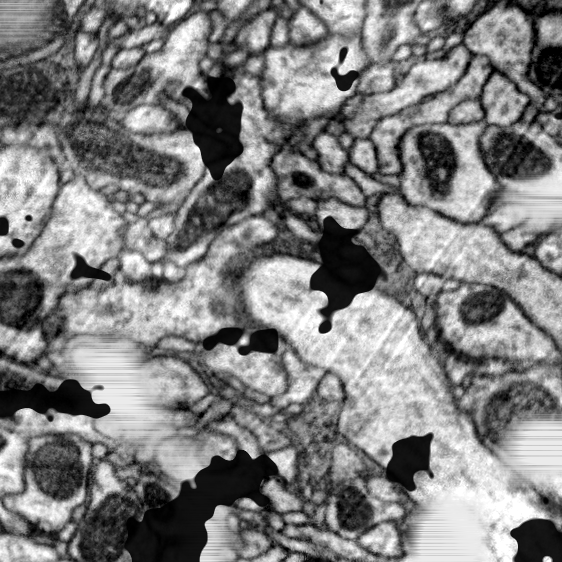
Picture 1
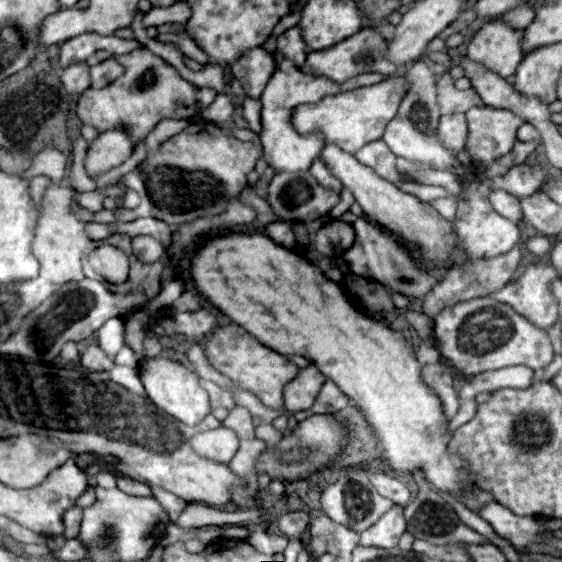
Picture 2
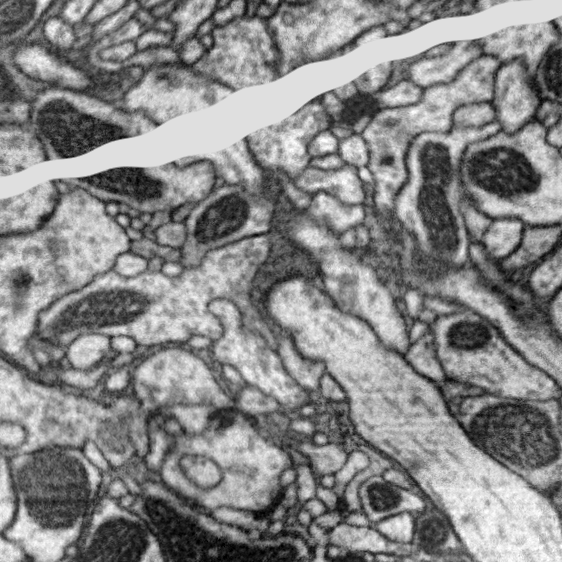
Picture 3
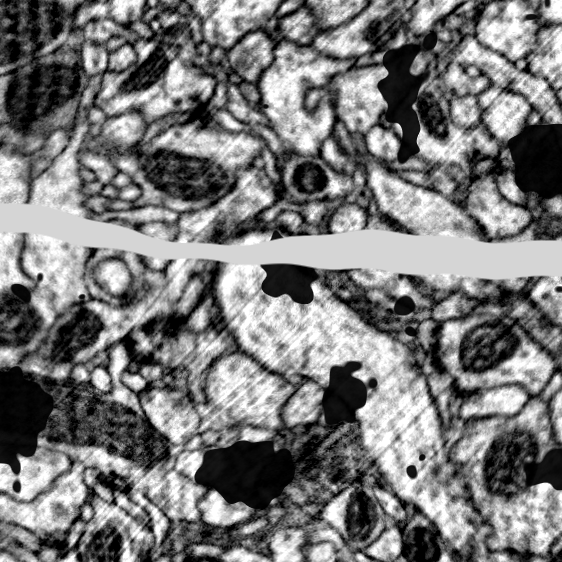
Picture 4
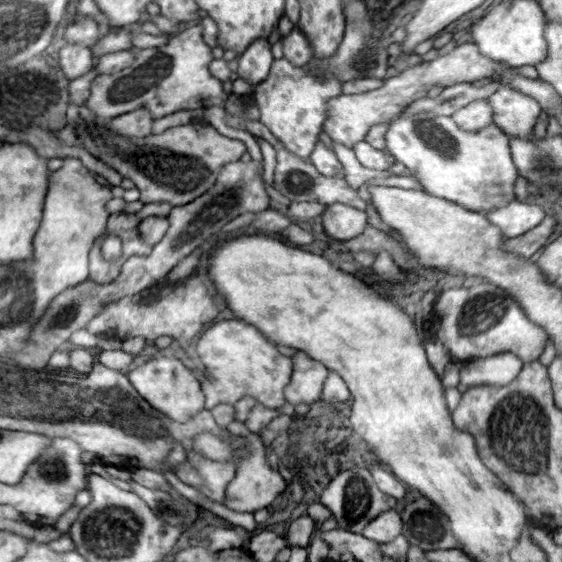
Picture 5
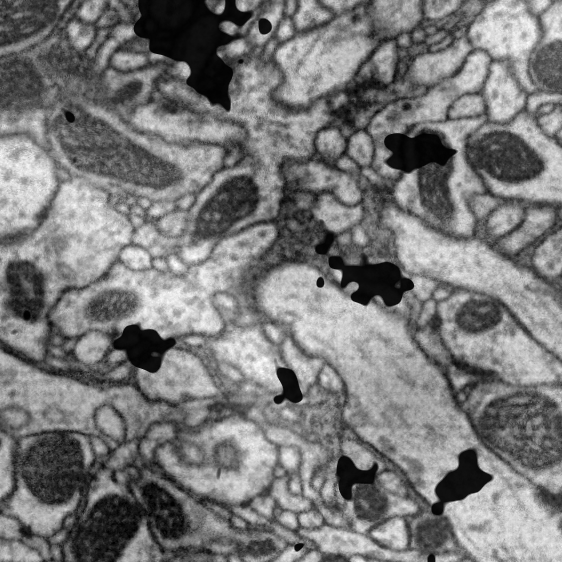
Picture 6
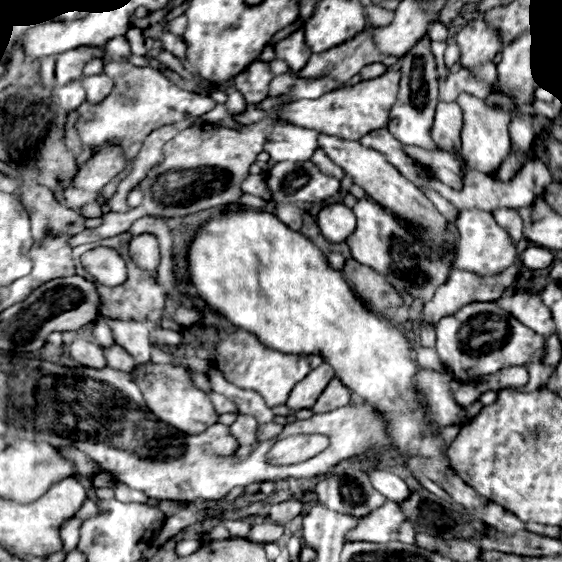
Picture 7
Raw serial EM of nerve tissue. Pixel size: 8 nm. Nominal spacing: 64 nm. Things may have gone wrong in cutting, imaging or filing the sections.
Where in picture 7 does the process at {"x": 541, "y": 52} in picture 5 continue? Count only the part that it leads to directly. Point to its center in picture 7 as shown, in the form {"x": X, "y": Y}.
{"x": 477, "y": 45}

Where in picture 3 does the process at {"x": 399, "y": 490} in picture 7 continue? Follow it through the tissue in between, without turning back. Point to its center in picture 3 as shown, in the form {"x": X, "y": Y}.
{"x": 398, "y": 479}

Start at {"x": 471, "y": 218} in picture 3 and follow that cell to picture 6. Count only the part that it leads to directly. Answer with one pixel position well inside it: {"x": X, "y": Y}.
{"x": 482, "y": 205}

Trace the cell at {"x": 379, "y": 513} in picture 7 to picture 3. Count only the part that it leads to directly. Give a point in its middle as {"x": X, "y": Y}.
{"x": 401, "y": 528}

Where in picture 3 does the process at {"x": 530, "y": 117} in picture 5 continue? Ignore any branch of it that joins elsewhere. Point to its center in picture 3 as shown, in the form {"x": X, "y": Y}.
{"x": 515, "y": 101}

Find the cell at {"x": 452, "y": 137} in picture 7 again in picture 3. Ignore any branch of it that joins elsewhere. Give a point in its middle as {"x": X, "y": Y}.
{"x": 475, "y": 116}

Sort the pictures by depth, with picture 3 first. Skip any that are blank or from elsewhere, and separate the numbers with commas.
3, 6, 1, 5, 4, 2, 7

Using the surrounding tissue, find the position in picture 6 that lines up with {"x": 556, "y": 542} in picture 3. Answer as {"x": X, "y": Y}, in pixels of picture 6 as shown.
{"x": 561, "y": 548}

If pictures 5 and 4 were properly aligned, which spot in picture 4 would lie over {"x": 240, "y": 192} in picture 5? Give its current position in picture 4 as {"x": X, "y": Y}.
{"x": 254, "y": 192}

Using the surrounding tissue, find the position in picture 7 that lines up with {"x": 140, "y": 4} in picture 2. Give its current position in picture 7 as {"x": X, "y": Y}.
{"x": 136, "y": 18}

